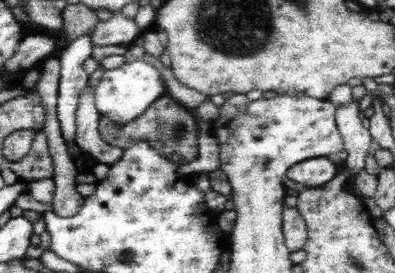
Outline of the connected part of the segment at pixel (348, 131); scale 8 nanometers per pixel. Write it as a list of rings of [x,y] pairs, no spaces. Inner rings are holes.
[[[352,100],[348,104],[339,104],[335,107],[337,129],[343,140],[343,149],[348,153],[347,158],[340,164],[352,171],[353,180],[358,172],[365,168],[372,135],[360,119],[359,101]]]

